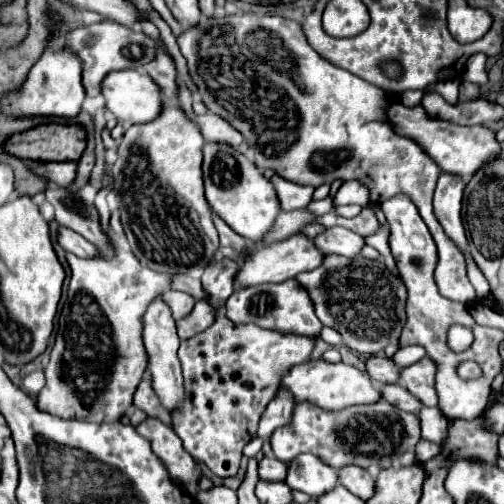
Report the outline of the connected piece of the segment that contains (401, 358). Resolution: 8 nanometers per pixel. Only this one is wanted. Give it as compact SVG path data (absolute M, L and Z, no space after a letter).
M405 346L405 348L401 348L401 350L393 356L393 362L395 362L397 366L407 366L407 364L417 362L417 360L423 358L423 356L425 356L425 350L423 350L421 346Z

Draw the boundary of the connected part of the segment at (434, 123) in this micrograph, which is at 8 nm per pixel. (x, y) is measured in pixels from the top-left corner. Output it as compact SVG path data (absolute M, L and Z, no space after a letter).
M393 102L389 108L389 116L395 128L403 132L403 136L411 136L413 140L417 140L423 146L423 150L439 164L443 172L473 176L475 170L483 166L483 160L487 160L487 156L493 156L501 150L493 130L485 126L459 126L455 122L429 116L421 104L409 108L409 106L403 106L401 102Z

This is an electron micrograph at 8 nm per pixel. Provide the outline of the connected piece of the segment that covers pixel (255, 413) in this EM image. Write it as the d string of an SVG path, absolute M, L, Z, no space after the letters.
M219 314L215 322L197 336L181 340L179 360L185 378L185 402L183 408L173 414L173 430L183 440L185 450L219 478L235 476L239 470L243 446L255 438L259 416L263 414L263 408L269 404L269 400L275 398L279 372L287 372L287 368L307 362L313 348L315 338L311 336L291 332L283 334L279 330L267 330L255 324L235 324L225 314Z

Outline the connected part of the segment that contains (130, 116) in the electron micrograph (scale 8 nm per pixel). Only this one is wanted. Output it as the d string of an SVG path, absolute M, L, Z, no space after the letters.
M139 70L111 72L103 80L101 94L107 108L125 124L145 124L163 110L161 88L149 74Z

